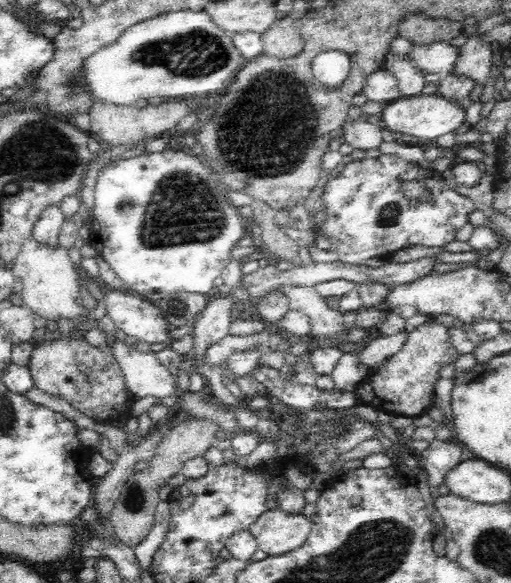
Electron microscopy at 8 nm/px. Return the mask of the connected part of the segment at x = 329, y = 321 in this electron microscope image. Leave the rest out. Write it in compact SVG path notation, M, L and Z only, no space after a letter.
M285 282L285 284L275 286L275 292L279 292L287 300L289 312L301 312L309 318L313 336L333 338L347 332L343 316L329 308L325 298L319 296L317 288Z

